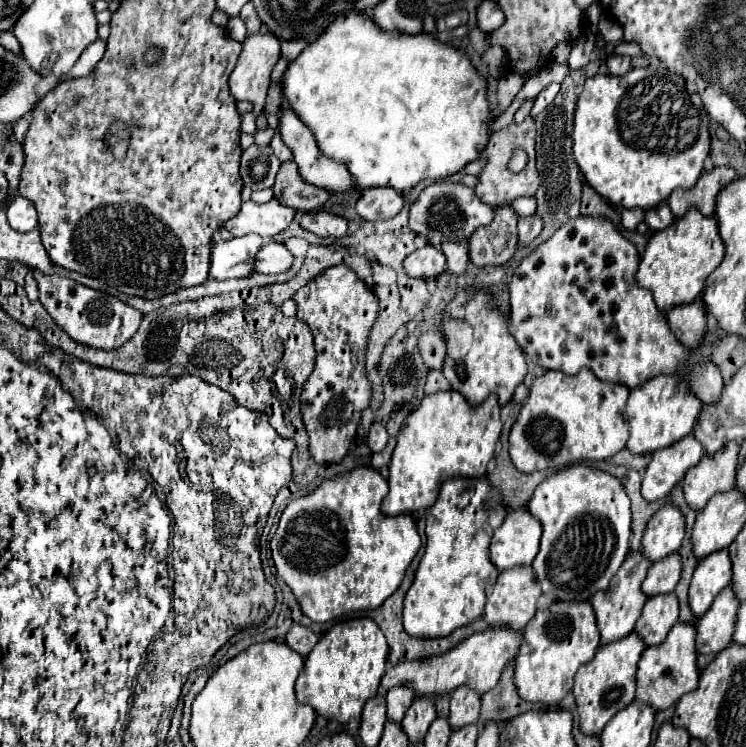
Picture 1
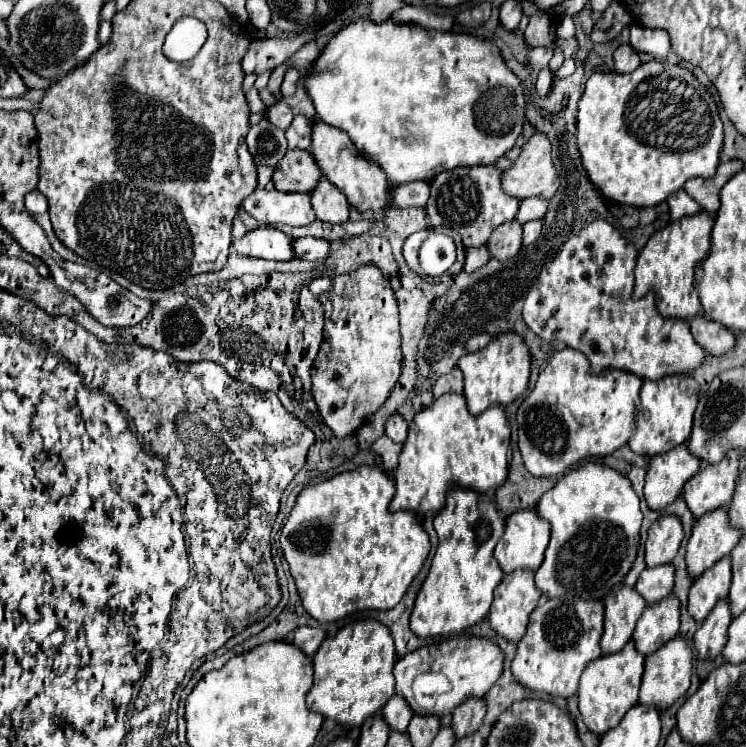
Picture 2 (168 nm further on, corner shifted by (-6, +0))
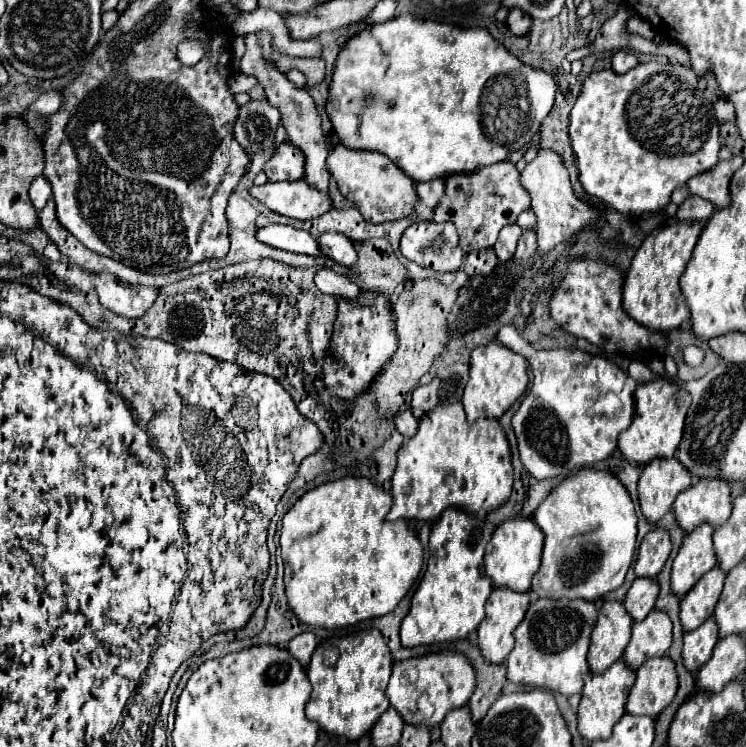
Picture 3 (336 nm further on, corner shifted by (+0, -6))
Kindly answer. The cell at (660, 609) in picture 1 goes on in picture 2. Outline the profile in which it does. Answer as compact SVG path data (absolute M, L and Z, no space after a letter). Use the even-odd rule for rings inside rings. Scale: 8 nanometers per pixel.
M674 595L664 601L648 605L638 619L632 641L642 655L650 655L660 649L666 641L674 639L680 629L680 605Z

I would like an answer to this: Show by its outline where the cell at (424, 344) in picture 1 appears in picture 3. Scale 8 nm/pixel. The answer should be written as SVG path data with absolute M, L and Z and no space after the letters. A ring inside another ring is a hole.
M512 325L498 331L496 343L522 355L534 373L532 389L512 417L520 461L536 479L566 477L588 463L604 461L616 449L618 435L634 417L636 381L616 363L578 349L532 349Z

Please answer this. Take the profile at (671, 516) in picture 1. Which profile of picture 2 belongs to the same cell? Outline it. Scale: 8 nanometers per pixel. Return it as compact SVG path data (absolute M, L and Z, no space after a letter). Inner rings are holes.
M674 515L658 517L648 529L646 565L658 567L664 563L672 563L672 559L676 557L680 549L682 537L684 537L684 531L682 531L682 523L678 517Z

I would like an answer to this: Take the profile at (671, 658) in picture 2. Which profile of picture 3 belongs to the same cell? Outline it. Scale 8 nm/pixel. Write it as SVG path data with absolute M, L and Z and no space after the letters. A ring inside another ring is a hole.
M652 657L636 671L636 683L626 701L626 713L656 719L678 691L678 675L672 659Z

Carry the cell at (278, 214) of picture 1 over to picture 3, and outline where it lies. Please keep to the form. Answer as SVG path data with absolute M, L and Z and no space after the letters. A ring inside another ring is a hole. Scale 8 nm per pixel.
M302 179L296 183L266 183L262 187L252 187L250 195L264 203L270 211L300 221L318 219L332 207L330 197L324 199L320 191L308 187Z

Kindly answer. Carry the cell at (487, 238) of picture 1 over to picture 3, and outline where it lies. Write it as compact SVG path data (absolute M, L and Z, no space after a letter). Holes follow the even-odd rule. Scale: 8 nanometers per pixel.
M506 225L506 227L500 231L498 241L496 241L496 245L494 245L494 251L496 251L496 257L498 257L500 263L508 261L508 259L514 255L514 251L516 251L516 241L518 241L520 233L522 233L522 229L520 229L518 225Z

